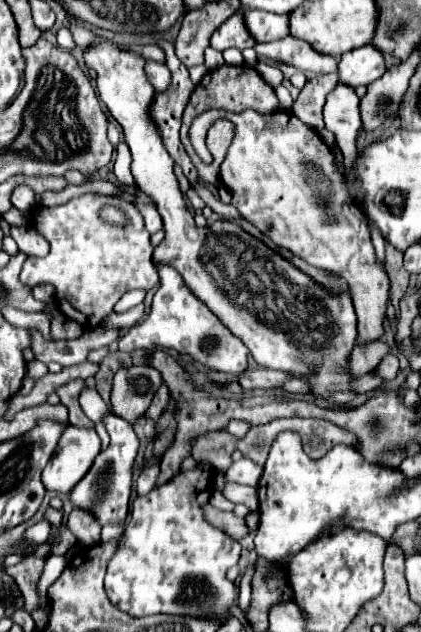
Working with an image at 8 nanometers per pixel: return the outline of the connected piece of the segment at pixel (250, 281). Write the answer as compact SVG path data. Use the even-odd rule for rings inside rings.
M105 38L83 50L83 60L87 68L97 72L99 98L123 126L125 142L133 156L131 172L137 186L157 204L163 218L165 238L153 250L153 262L173 266L185 278L191 292L241 338L257 364L291 372L311 382L315 396L351 400L349 382L353 376L347 370L347 356L357 338L357 316L349 292L331 296L237 224L233 224L231 238L195 226L173 174L173 160L149 116L155 88L145 76L145 58Z

